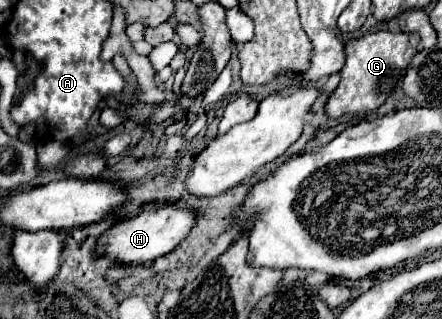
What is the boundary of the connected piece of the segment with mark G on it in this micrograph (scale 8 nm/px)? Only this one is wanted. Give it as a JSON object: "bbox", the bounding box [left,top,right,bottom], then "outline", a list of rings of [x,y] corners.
{"bbox":[325,31,417,119],"outline":[[[377,31],[359,39],[351,39],[345,45],[345,67],[341,69],[339,87],[331,93],[325,105],[327,119],[339,119],[349,113],[367,113],[381,107],[385,99],[401,87],[405,69],[417,53],[417,45],[417,35],[391,31]]]}

